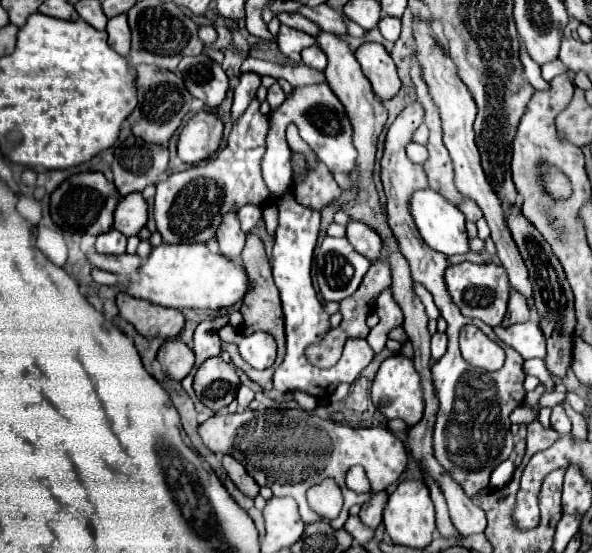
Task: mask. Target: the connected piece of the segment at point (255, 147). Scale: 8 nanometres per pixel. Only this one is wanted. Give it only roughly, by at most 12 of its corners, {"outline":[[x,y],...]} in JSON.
{"outline":[[254,100],[210,160],[156,184],[166,244],[216,236],[224,214],[276,198]]}

